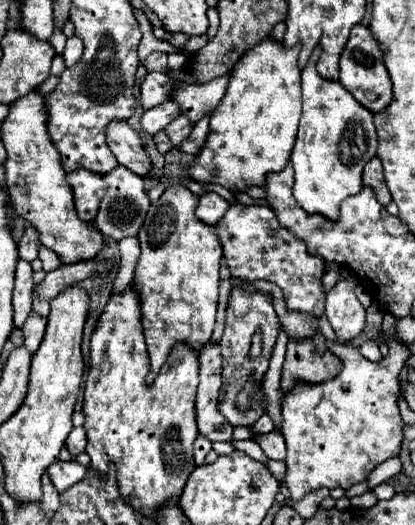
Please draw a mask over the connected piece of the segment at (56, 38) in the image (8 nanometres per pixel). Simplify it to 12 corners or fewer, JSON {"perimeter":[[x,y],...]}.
{"perimeter":[[54,27],[48,43],[56,55],[64,53],[66,35],[62,29]]}

